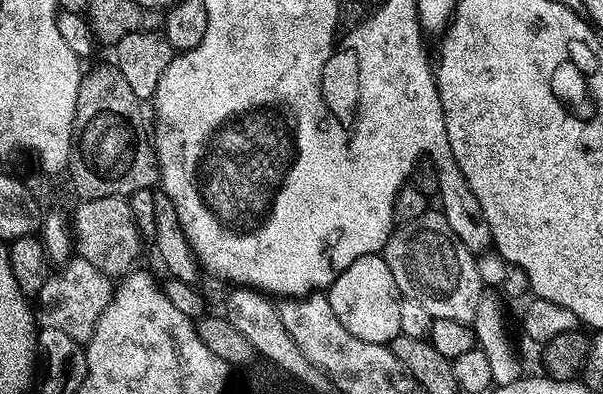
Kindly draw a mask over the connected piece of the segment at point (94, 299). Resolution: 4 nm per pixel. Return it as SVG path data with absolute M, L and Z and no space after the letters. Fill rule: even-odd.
M78 256L62 263L56 270L59 270L56 274L55 271L48 273L45 284L37 295L37 305L33 313L40 327L61 328L61 332L69 332L73 340L86 344L101 312L111 303L112 279L93 268L89 260Z

